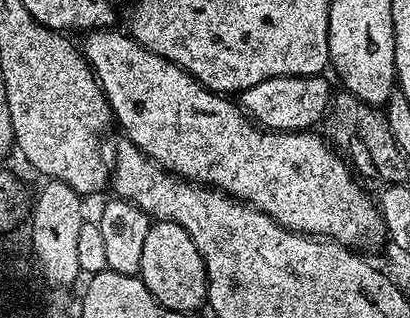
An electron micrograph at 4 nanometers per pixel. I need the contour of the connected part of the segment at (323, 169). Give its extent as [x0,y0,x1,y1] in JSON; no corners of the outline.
[80,28,384,251]

